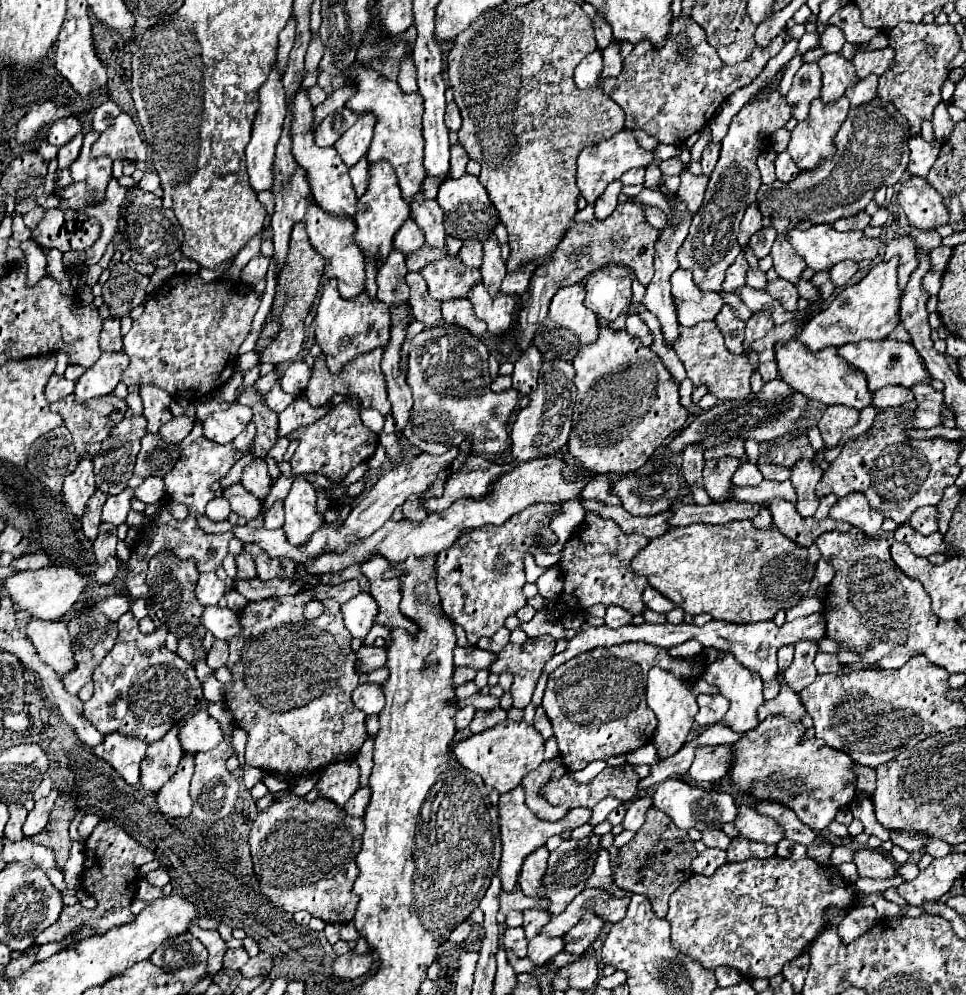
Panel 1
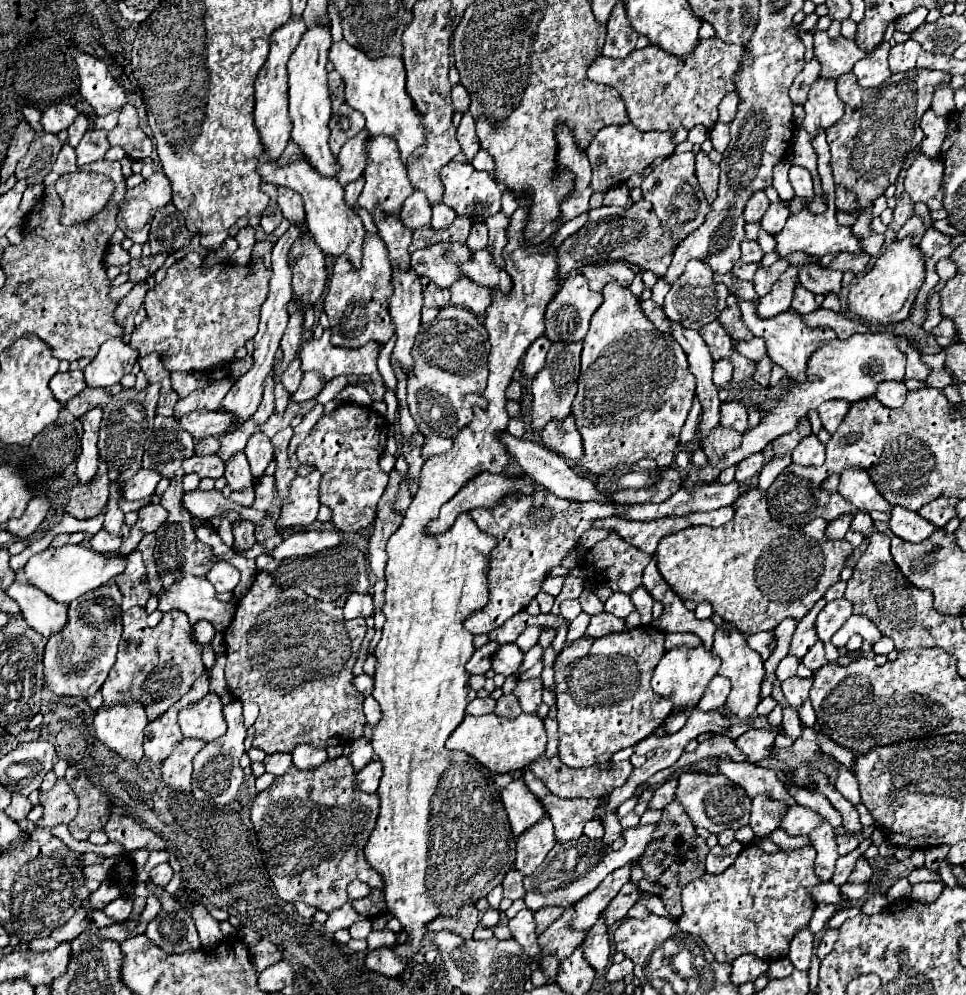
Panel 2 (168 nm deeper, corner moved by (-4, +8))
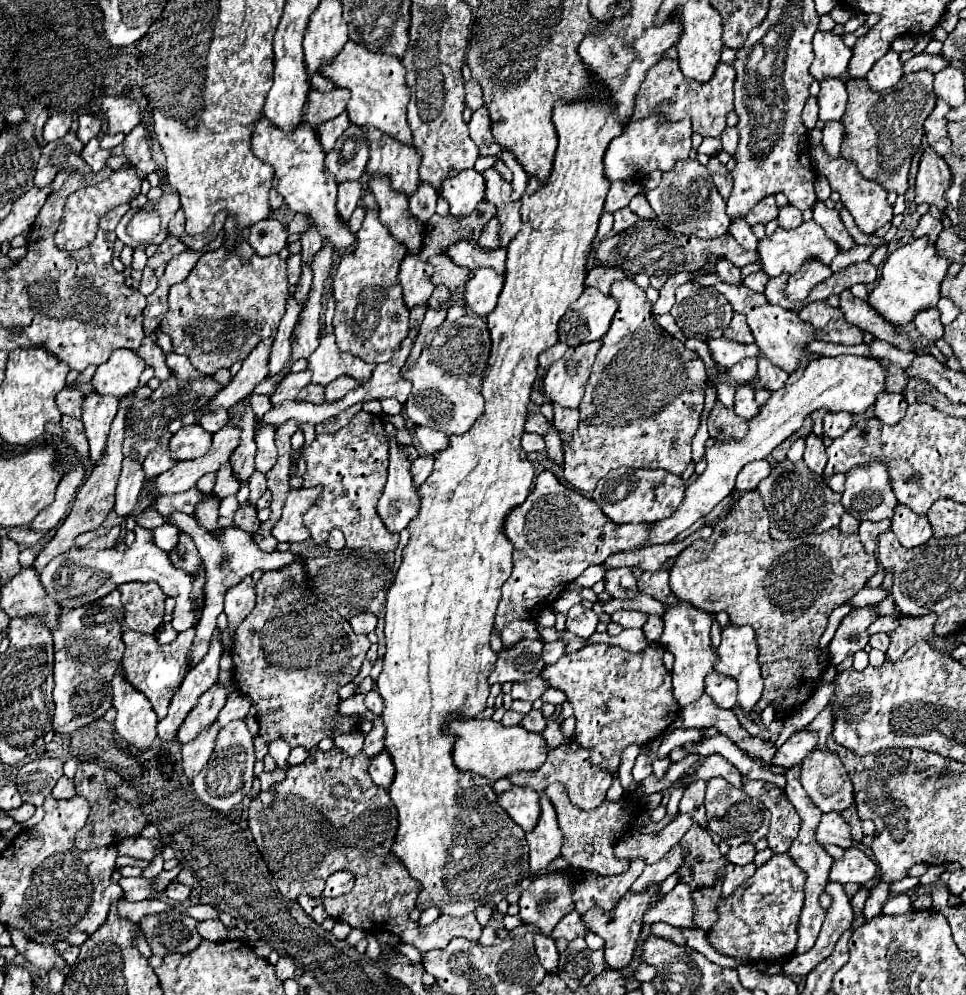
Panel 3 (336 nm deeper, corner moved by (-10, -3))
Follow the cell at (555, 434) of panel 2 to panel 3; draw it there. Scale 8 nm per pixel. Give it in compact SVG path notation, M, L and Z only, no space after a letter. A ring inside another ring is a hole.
M553 405L555 407L555 427L569 437L569 433L579 425L579 411L577 409L569 409L569 407L561 407L561 405Z

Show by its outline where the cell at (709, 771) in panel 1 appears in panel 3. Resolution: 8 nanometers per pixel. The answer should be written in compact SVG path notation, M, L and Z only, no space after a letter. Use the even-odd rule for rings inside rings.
M815 731L795 733L791 739L787 739L785 745L779 747L779 751L775 755L775 765L789 769L789 767L801 763L805 759L805 755L815 749L817 739L819 739L819 733L815 733Z

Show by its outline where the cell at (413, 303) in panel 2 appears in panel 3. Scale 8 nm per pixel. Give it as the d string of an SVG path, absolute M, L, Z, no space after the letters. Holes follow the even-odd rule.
M405 253L405 259L401 261L401 271L399 271L399 281L403 287L403 299L407 307L423 305L431 297L435 285L431 283L433 275L433 265L429 261L419 259L419 255Z

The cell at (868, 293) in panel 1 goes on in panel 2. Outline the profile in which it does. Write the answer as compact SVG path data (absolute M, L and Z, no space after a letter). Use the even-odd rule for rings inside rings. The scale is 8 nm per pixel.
M911 238L897 240L887 246L887 250L879 256L875 266L859 278L859 282L849 290L847 296L847 308L851 314L855 314L859 320L871 324L871 326L887 326L907 320L909 310L913 306L913 300L921 288L923 274L923 260L917 246L911 244Z

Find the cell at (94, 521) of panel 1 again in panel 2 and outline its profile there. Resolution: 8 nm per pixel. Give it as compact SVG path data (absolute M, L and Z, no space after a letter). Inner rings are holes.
M99 464L99 472L93 480L93 484L77 484L71 490L67 512L75 518L93 518L101 514L109 500L109 478L105 476L105 466Z

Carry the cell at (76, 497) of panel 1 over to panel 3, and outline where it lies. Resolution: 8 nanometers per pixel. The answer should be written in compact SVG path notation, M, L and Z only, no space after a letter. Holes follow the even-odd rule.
M95 391L85 395L81 419L85 423L93 463L99 459L99 455L103 455L103 447L105 447L105 441L107 441L107 435L109 435L111 421L115 419L117 407L119 407L117 397L103 397Z

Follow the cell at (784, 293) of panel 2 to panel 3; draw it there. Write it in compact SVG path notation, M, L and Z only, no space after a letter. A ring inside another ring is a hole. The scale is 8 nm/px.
M807 259L807 261L803 263L803 267L801 267L795 275L789 277L789 283L787 283L787 289L785 289L787 299L791 299L791 301L807 299L809 291L811 291L817 283L825 281L831 273L833 273L833 271L829 269L829 265L825 265L825 263L817 261L817 259Z

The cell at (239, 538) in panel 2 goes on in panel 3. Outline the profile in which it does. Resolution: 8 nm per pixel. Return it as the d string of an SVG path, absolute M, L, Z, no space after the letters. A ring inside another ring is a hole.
M243 503L239 505L239 509L235 511L235 517L233 517L233 525L247 531L247 533L253 533L259 529L259 519L257 519L257 507L253 503Z

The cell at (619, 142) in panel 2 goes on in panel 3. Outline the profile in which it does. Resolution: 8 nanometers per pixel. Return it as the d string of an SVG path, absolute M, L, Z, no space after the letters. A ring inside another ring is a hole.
M653 113L645 119L639 121L631 121L627 125L627 129L615 137L609 147L607 147L607 155L605 155L605 175L607 179L613 181L627 181L633 179L635 181L643 181L651 171L669 171L671 167L675 167L675 161L689 157L691 151L691 119L681 119L681 121L669 121L659 113Z

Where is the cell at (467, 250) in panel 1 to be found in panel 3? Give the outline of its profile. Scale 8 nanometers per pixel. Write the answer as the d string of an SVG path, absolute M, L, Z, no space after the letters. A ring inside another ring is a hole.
M493 217L481 231L479 237L479 247L487 247L487 249L497 249L499 247L499 227L501 223Z

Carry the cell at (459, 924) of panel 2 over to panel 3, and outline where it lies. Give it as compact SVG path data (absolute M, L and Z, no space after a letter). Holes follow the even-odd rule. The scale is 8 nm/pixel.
M337 747L317 751L301 765L289 767L287 777L281 783L251 799L247 817L249 829L281 895L287 895L287 899L297 899L301 893L323 897L327 875L351 871L355 875L355 887L343 897L325 899L329 917L367 933L387 929L421 953L443 949L453 937L477 941L483 927L475 913L461 919L439 917L439 921L425 927L409 919L409 913L417 905L421 883L391 855L391 845L399 827L397 811L389 791L373 783L367 767L369 757L365 753L349 757Z

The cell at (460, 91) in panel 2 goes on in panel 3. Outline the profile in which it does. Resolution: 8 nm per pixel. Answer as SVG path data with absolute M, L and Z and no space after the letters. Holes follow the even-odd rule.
M469 79L469 81L465 83L465 91L467 91L467 97L465 97L467 107L469 107L471 111L479 109L479 107L483 105L483 89L481 89L479 81L477 81L477 79Z

